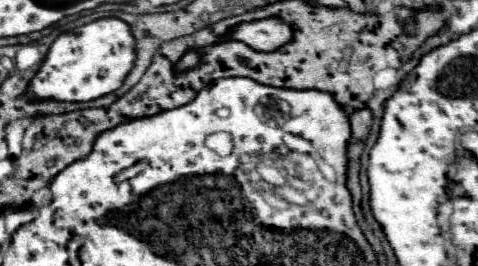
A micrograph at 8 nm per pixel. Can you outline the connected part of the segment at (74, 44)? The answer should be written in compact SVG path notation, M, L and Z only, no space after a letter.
M99 18L73 32L61 34L49 48L45 62L29 84L29 98L87 102L121 88L137 58L131 26L119 18Z

